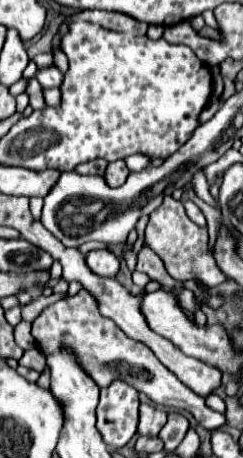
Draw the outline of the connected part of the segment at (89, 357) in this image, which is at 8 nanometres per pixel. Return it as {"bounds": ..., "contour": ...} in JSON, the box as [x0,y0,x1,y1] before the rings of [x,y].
{"bounds":[32,288,226,430],"contour":[[[84,288],[76,296],[66,296],[56,304],[44,308],[42,314],[32,322],[32,336],[36,340],[36,346],[46,356],[50,352],[62,352],[62,348],[72,352],[82,370],[90,374],[90,378],[100,388],[108,386],[114,380],[124,380],[132,384],[138,392],[144,392],[154,404],[188,410],[196,418],[196,422],[206,430],[218,430],[226,424],[226,416],[208,408],[204,398],[196,396],[186,384],[182,384],[176,374],[170,372],[154,356],[154,352],[150,352],[150,348],[138,344],[136,340],[130,340],[130,336],[126,336],[114,324],[114,320],[106,320],[106,316],[98,312],[94,296],[90,296],[90,292],[86,292]]]}

